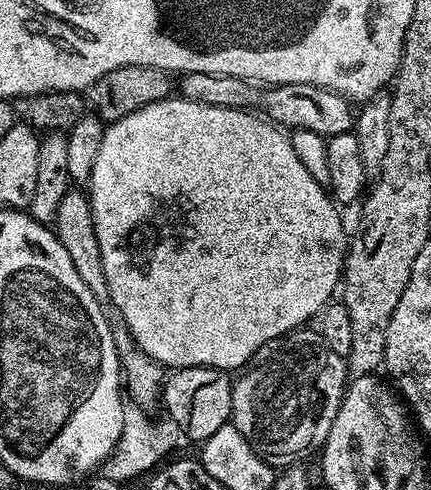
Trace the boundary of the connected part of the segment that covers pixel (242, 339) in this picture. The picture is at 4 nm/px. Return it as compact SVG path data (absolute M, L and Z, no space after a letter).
M171 96L148 104L144 108L140 108L136 112L132 112L128 116L124 116L120 120L111 121L106 126L104 136L100 140L100 152L96 155L96 165L92 168L92 176L88 183L88 197L90 199L90 207L92 208L92 224L96 230L96 240L100 246L100 264L104 266L104 280L107 281L108 292L110 293L110 306L115 310L117 317L121 318L122 323L128 328L128 332L136 340L136 344L144 352L148 352L148 356L152 356L152 360L156 360L164 368L181 368L184 366L211 366L217 370L225 370L227 372L241 371L243 367L250 361L250 357L259 347L266 344L268 340L276 340L277 338L285 339L294 333L295 330L305 327L309 320L317 319L318 313L325 308L329 302L335 297L336 291L339 289L342 272L346 265L346 251L348 249L348 230L346 234L346 226L342 223L339 207L333 198L330 197L327 187L316 184L316 180L312 180L312 175L304 169L304 163L296 157L296 151L292 148L289 137L274 122L267 120L265 117L257 118L249 109L234 109L232 107L209 106L202 102L190 102L181 96Z

